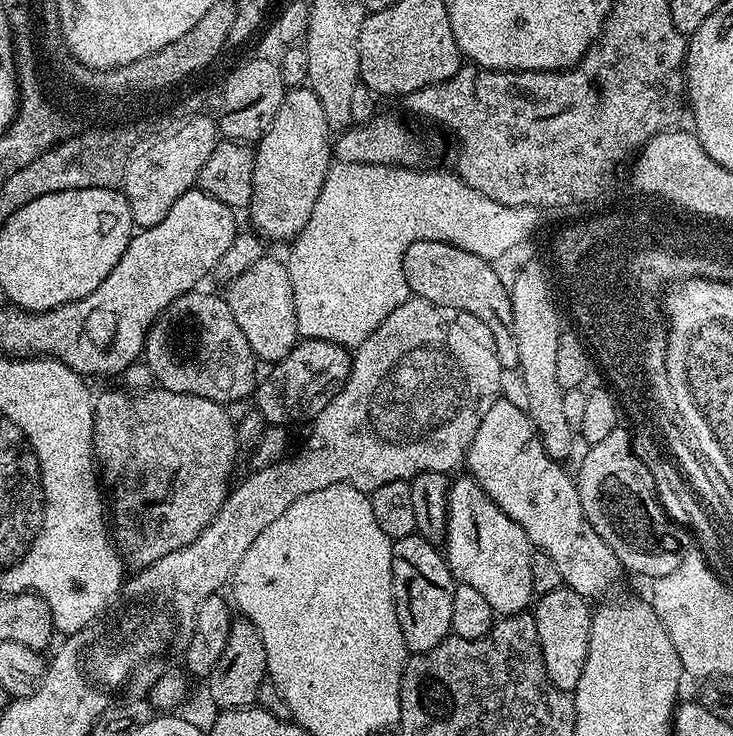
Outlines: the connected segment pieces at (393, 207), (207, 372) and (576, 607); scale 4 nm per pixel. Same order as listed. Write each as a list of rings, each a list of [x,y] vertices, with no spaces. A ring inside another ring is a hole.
[[[333,163],[326,174],[322,194],[318,194],[318,202],[314,202],[314,214],[310,214],[310,222],[306,222],[304,229],[291,241],[292,253],[286,256],[292,297],[294,298],[294,310],[296,311],[297,333],[310,340],[329,340],[349,350],[359,348],[363,340],[370,338],[372,331],[411,295],[404,274],[405,250],[409,249],[414,242],[424,240],[440,241],[440,236],[436,236],[436,224],[428,224],[428,220],[420,220],[420,180],[416,180],[415,167],[394,164]]]
[[[200,291],[182,294],[152,323],[144,340],[142,360],[148,363],[159,387],[233,406],[255,393],[258,361],[250,350],[250,342],[246,342],[246,334],[238,330],[227,299]]]
[[[567,586],[541,595],[534,604],[538,642],[542,646],[542,662],[546,666],[546,674],[550,682],[558,686],[558,690],[569,694],[575,693],[578,678],[582,678],[582,666],[586,666],[593,613],[588,604],[589,601],[582,594]]]

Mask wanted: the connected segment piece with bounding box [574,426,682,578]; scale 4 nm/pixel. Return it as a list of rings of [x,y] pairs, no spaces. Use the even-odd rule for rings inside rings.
[[[618,426],[610,430],[607,438],[591,445],[587,451],[580,464],[580,473],[575,473],[574,479],[590,526],[594,526],[602,542],[614,550],[621,569],[628,571],[629,568],[649,578],[673,573],[681,556],[682,529],[668,519],[668,513],[656,495],[650,471],[636,457],[629,429]]]

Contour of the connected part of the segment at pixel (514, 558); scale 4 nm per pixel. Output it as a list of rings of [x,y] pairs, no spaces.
[[[461,475],[461,480],[453,479],[448,490],[448,531],[446,533],[446,559],[452,571],[453,580],[474,586],[486,602],[490,602],[493,613],[497,617],[516,616],[525,611],[533,603],[534,593],[531,586],[531,562],[534,549],[526,530],[511,520],[505,512],[478,486],[471,476]]]

